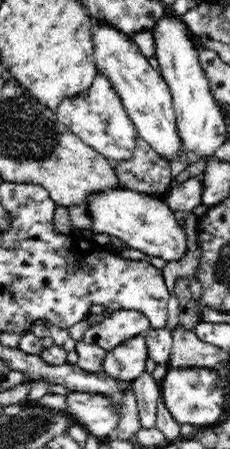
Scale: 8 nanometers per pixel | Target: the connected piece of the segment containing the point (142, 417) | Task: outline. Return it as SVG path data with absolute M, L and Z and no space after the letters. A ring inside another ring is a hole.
M145 371L132 381L133 392L138 406L139 424L143 428L155 428L157 403L162 398L160 383Z

